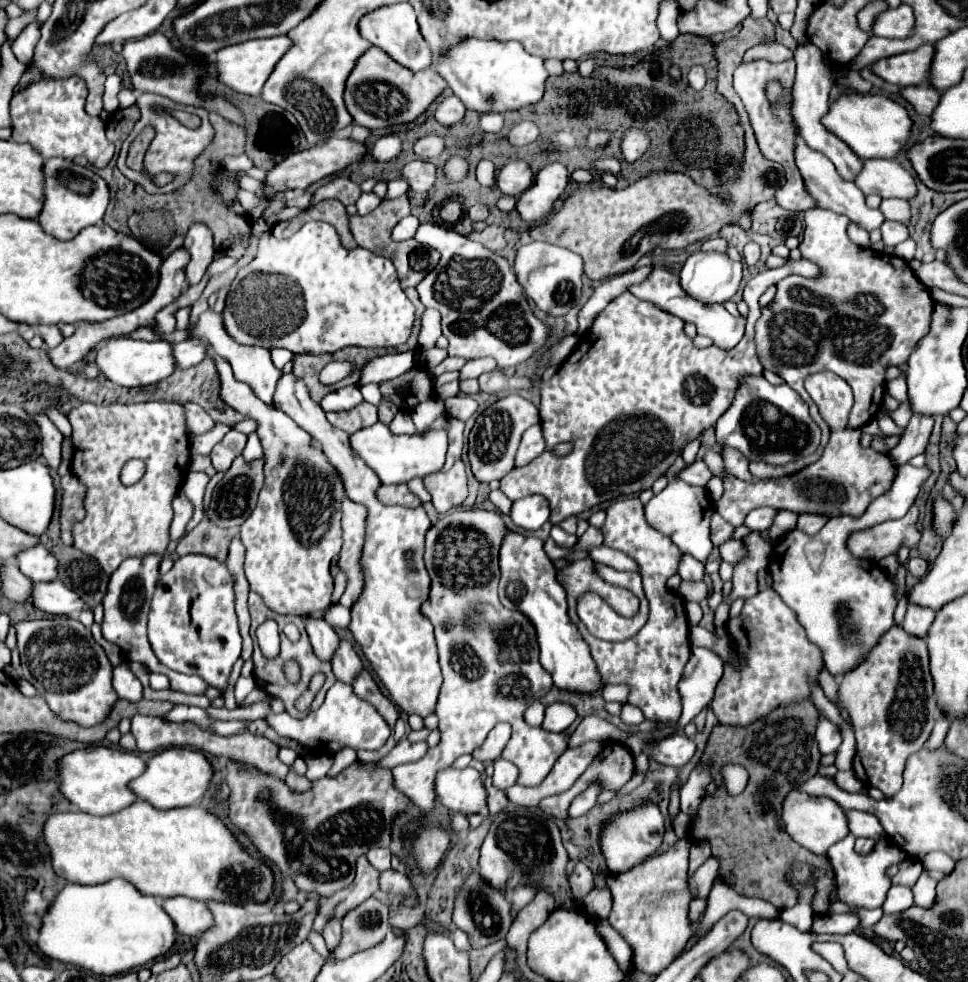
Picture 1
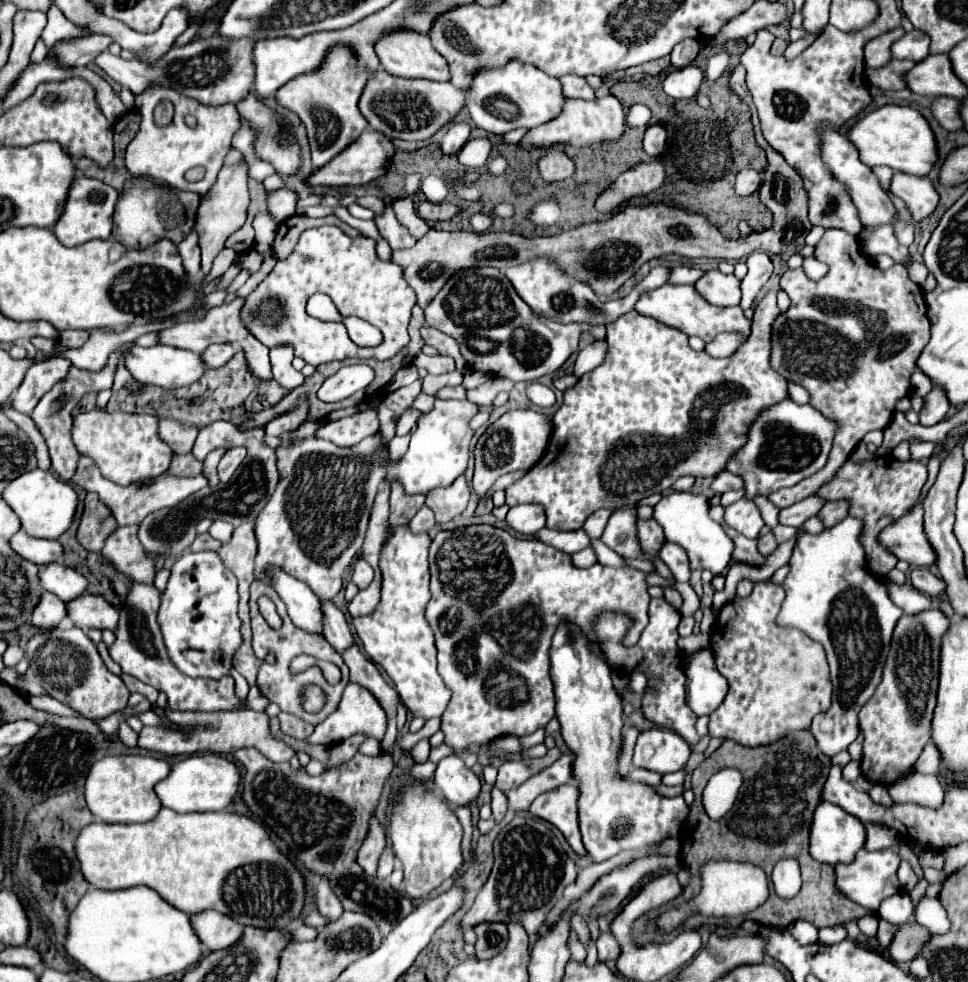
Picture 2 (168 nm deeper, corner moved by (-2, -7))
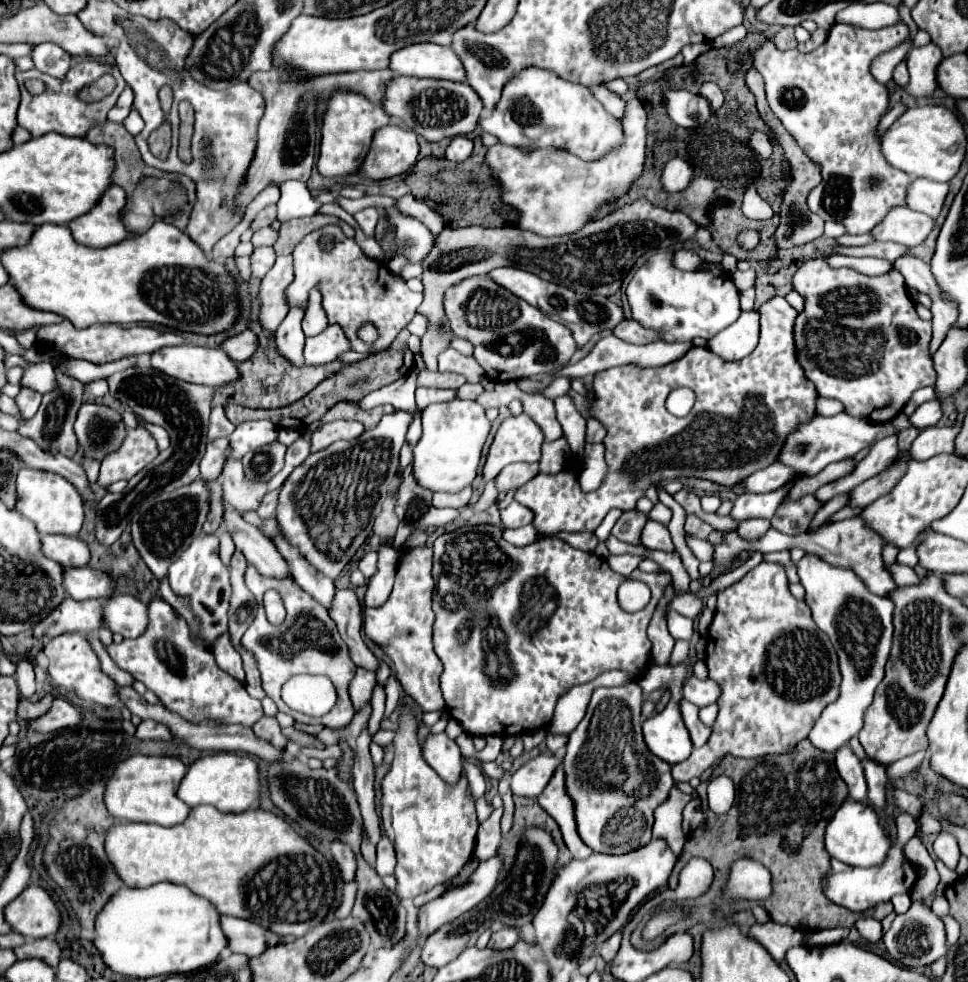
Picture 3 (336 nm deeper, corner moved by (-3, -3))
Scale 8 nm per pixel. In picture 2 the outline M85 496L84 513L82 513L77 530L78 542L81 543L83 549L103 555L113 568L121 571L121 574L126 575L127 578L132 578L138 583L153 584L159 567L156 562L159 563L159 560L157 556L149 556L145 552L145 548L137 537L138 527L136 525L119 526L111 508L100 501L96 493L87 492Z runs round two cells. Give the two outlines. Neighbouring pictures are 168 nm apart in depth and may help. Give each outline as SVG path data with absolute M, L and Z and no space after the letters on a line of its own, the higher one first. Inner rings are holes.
M87 492L78 530L78 542L84 550L101 554L106 539L119 527L111 508L94 492Z
M119 526L117 531L106 539L101 555L121 574L138 583L153 584L158 570L157 556L149 556L137 537L138 527Z

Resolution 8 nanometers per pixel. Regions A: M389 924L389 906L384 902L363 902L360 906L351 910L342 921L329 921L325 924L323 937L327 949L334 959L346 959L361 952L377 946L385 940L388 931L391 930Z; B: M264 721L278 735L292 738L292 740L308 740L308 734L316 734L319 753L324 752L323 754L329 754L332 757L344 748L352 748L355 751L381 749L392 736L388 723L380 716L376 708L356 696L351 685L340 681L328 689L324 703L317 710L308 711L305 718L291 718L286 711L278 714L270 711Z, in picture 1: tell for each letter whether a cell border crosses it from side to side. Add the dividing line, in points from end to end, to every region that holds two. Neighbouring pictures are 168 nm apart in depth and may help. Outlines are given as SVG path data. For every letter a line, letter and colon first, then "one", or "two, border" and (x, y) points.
A: two, border (341, 921), (340, 941), (331, 952)
B: one

